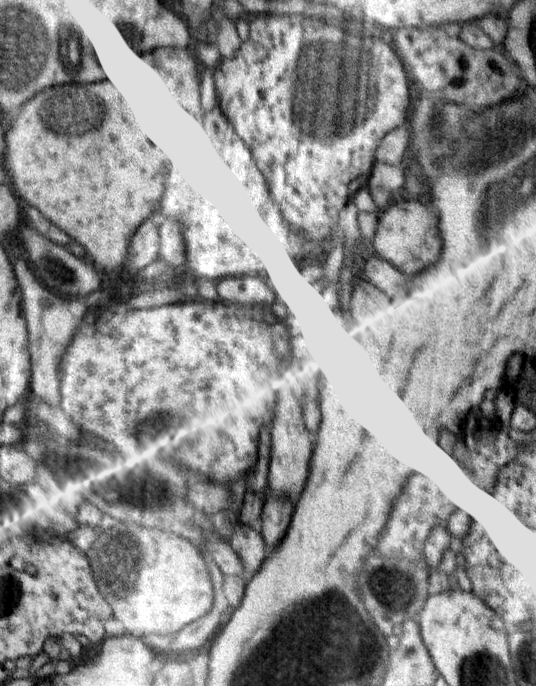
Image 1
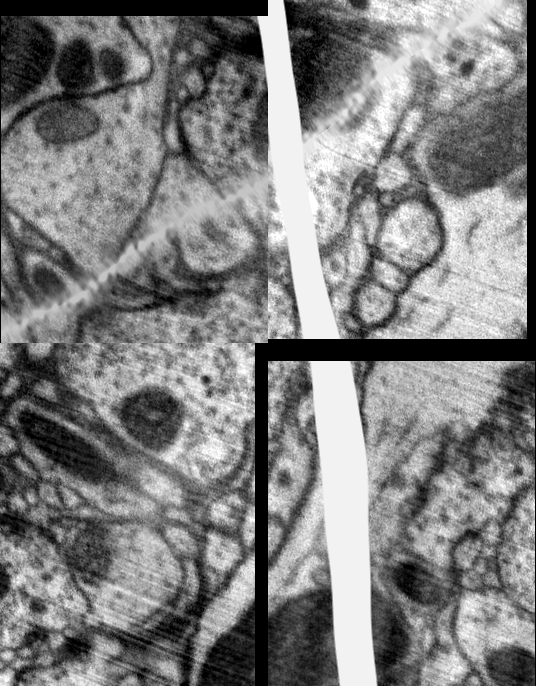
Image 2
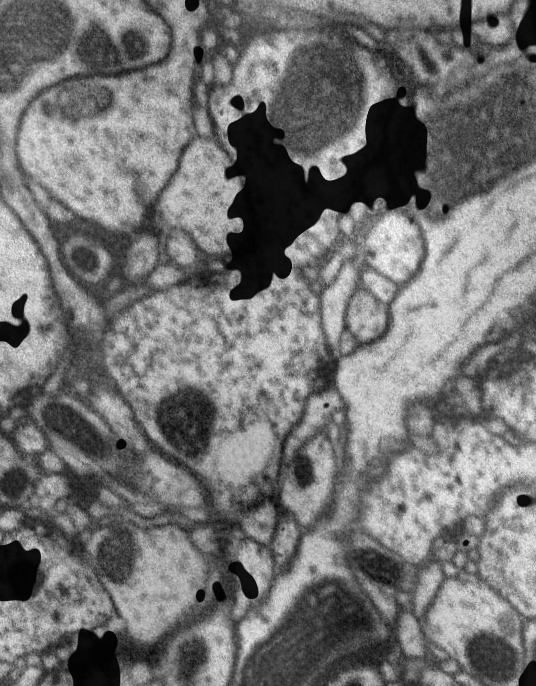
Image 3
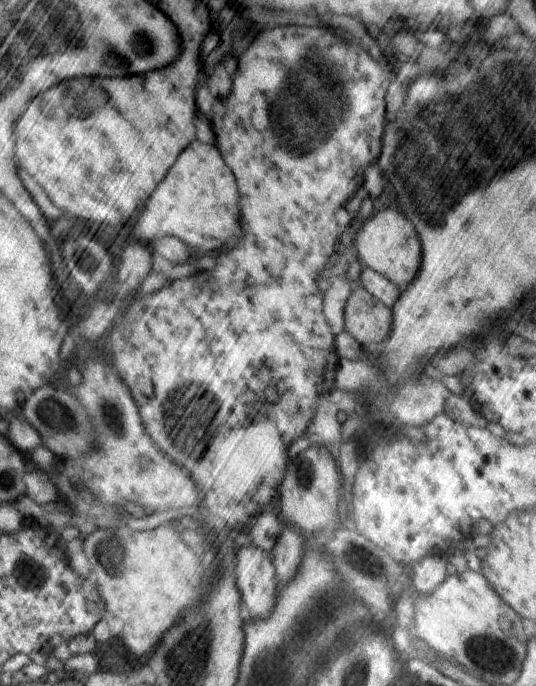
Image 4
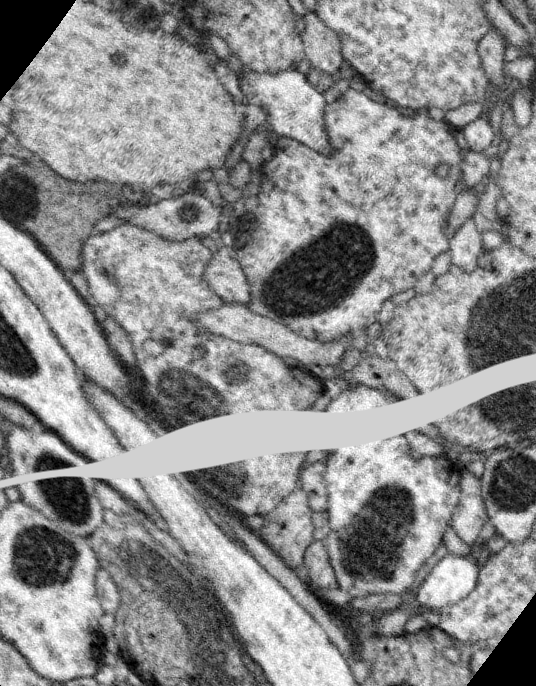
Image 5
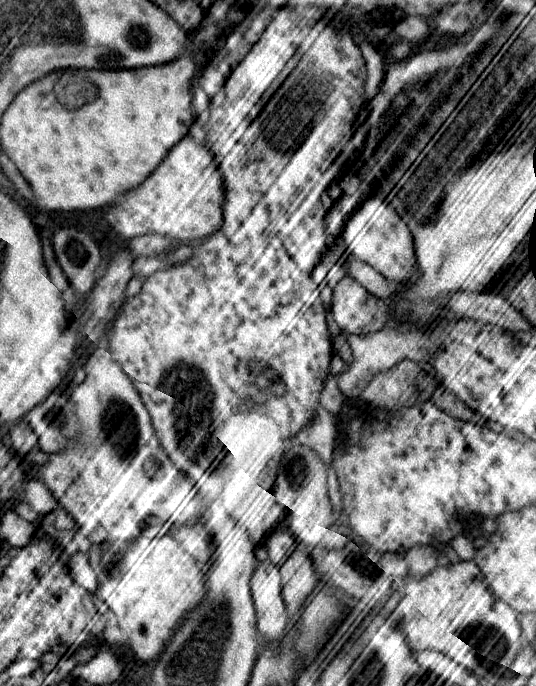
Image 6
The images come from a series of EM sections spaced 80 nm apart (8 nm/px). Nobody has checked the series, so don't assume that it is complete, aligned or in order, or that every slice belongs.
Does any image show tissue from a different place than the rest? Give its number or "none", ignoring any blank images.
5

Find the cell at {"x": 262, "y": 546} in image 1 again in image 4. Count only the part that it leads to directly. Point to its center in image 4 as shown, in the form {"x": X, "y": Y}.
{"x": 256, "y": 576}

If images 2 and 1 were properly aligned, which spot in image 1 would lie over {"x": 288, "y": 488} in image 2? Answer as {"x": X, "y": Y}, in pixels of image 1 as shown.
{"x": 293, "y": 485}

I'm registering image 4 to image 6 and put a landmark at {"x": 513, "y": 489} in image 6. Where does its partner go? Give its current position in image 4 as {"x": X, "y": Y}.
{"x": 522, "y": 497}

